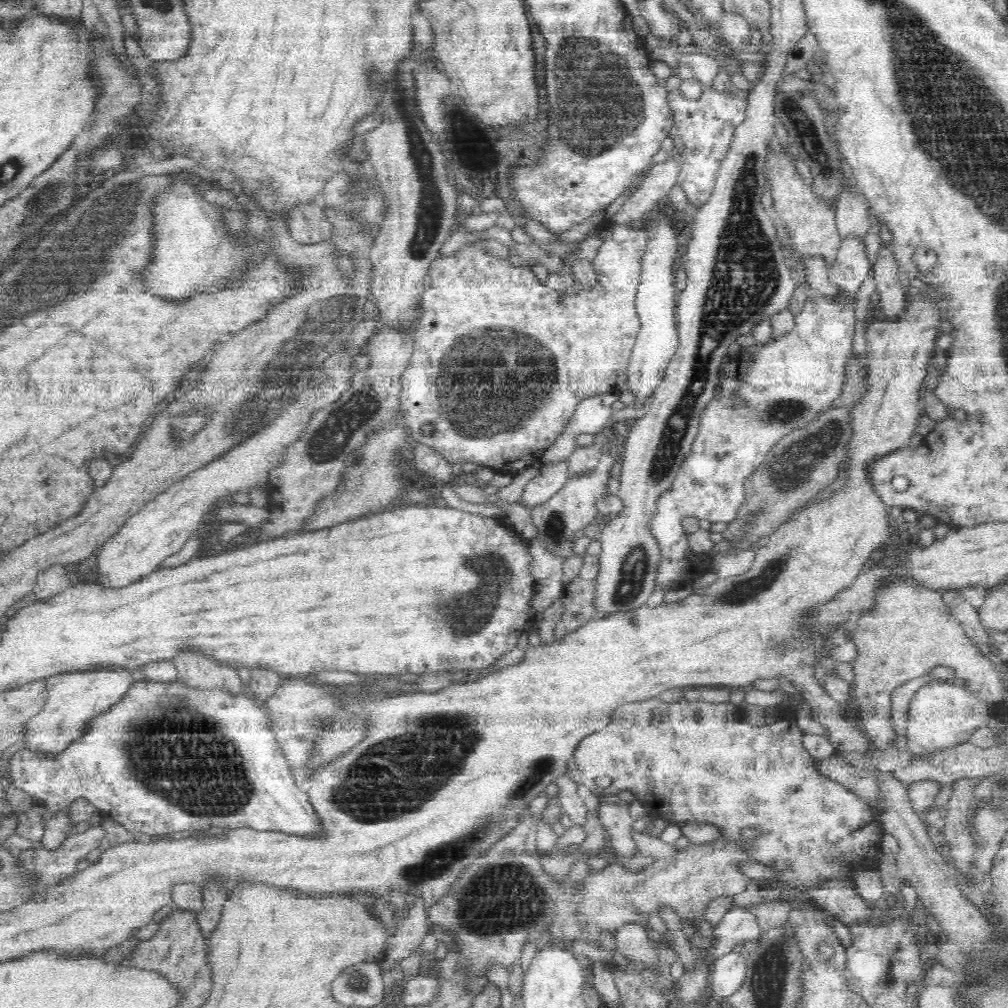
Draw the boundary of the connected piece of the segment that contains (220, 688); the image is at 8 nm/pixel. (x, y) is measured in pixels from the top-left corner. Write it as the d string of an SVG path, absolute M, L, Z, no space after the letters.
M184 654L180 658L172 660L179 675L179 682L184 687L198 691L220 692L226 695L241 696L244 686L240 686L240 678L234 670L228 670L226 666L216 666L209 658Z

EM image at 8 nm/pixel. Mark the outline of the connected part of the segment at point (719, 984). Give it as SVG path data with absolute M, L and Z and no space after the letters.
M730 952L712 963L709 968L708 989L716 998L727 997L740 988L745 979L745 958L739 953Z

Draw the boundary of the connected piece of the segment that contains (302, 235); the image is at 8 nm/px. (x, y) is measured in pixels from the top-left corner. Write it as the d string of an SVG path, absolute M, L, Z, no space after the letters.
M316 204L296 208L288 212L288 228L290 236L302 244L315 244L330 236L330 223L324 210Z

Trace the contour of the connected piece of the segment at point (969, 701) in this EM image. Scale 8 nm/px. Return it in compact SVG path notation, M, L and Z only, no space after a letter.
M953 679L932 680L920 686L908 706L908 724L905 737L909 747L916 756L932 754L950 746L968 742L976 728L986 725L989 720L989 710L984 703L970 697L964 688L956 686Z

